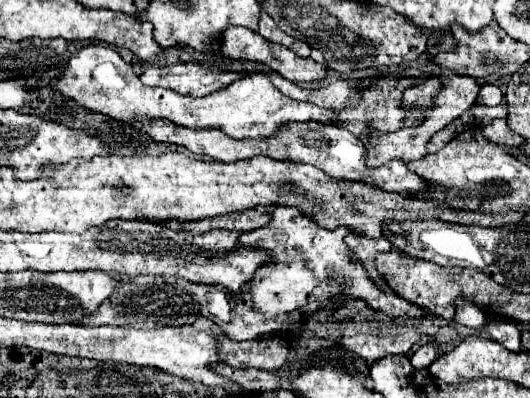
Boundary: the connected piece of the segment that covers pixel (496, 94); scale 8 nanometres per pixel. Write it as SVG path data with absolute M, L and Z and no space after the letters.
M485 84L481 86L481 92L479 92L479 98L477 98L477 104L485 104L485 106L499 106L503 102L503 92L499 86L493 86L493 84Z

